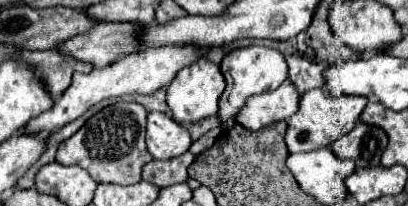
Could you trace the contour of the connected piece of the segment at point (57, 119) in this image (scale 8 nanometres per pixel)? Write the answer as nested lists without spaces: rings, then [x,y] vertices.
[[[168,45],[168,47],[156,47],[156,49],[142,51],[142,53],[132,53],[132,55],[120,57],[116,63],[112,63],[104,69],[94,69],[88,75],[76,73],[74,81],[66,89],[66,93],[56,97],[54,105],[46,113],[28,121],[28,125],[24,127],[24,133],[30,133],[30,135],[54,133],[56,129],[60,129],[66,123],[84,115],[88,111],[88,107],[96,105],[96,103],[100,103],[102,99],[108,99],[108,97],[122,97],[122,95],[128,95],[128,93],[152,95],[160,87],[170,85],[170,81],[176,77],[176,73],[180,69],[188,67],[192,61],[196,61],[198,57],[204,57],[206,53],[208,53],[208,49],[198,49],[198,47],[188,47],[188,45],[186,47],[170,47]]]

